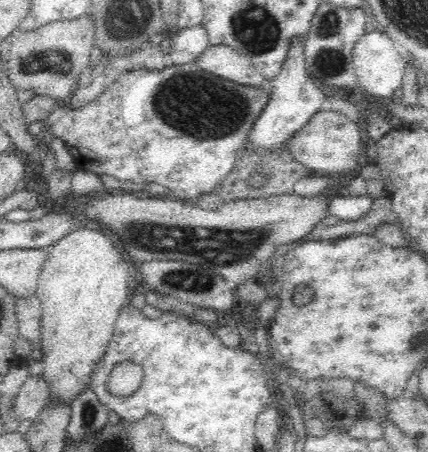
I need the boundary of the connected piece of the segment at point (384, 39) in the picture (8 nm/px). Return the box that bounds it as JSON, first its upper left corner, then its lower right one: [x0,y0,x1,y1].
[351,30,407,97]

